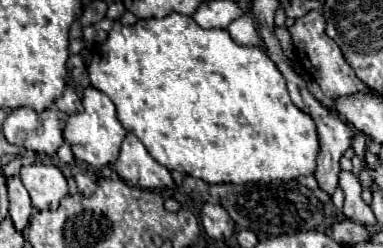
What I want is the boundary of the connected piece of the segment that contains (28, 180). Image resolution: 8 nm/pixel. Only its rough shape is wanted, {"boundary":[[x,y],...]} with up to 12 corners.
{"boundary":[[52,163],[22,167],[20,179],[36,209],[56,209],[68,195]]}

